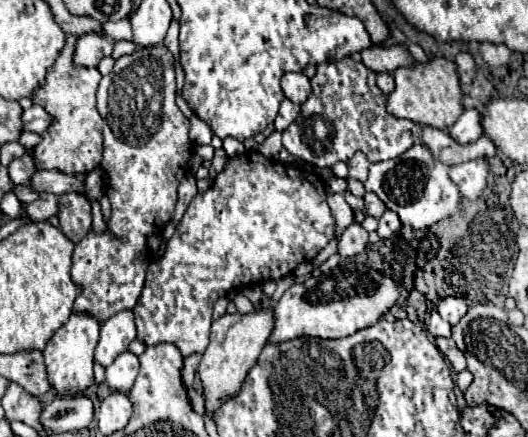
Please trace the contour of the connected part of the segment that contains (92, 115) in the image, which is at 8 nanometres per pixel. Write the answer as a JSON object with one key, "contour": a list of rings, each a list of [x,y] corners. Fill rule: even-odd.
{"contour":[[[67,37],[67,45],[59,55],[55,67],[49,71],[45,83],[35,89],[33,103],[41,105],[47,113],[55,115],[55,123],[43,133],[43,141],[35,147],[35,165],[37,169],[55,169],[69,175],[89,173],[99,167],[103,153],[103,119],[95,107],[95,93],[101,81],[97,69],[85,69],[73,65],[75,37]]]}

